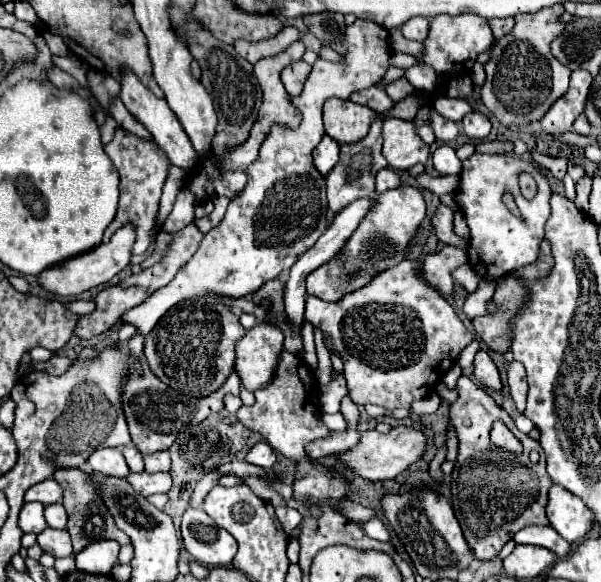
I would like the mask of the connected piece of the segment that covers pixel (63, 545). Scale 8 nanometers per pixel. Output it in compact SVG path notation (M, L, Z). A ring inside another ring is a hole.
M44 529L38 535L38 545L42 547L44 553L52 557L72 557L72 543L70 537L64 529Z

